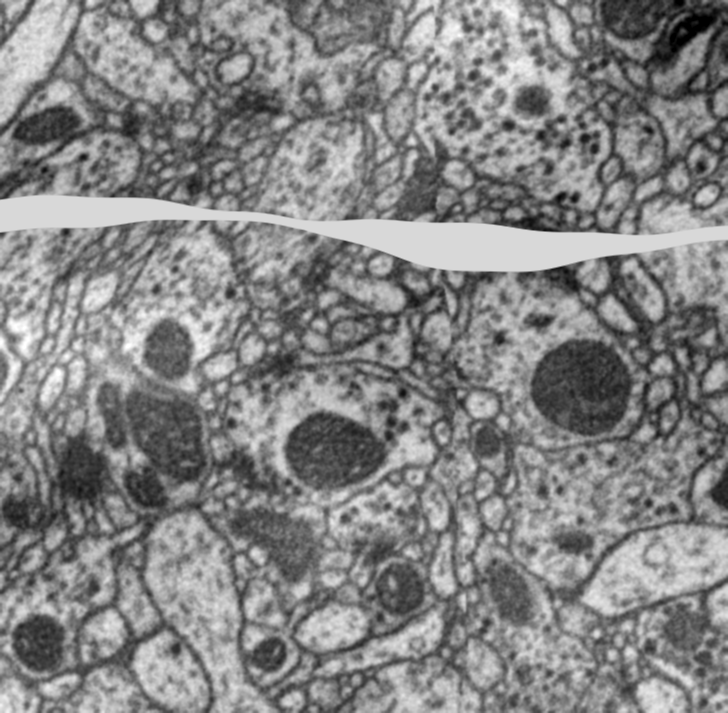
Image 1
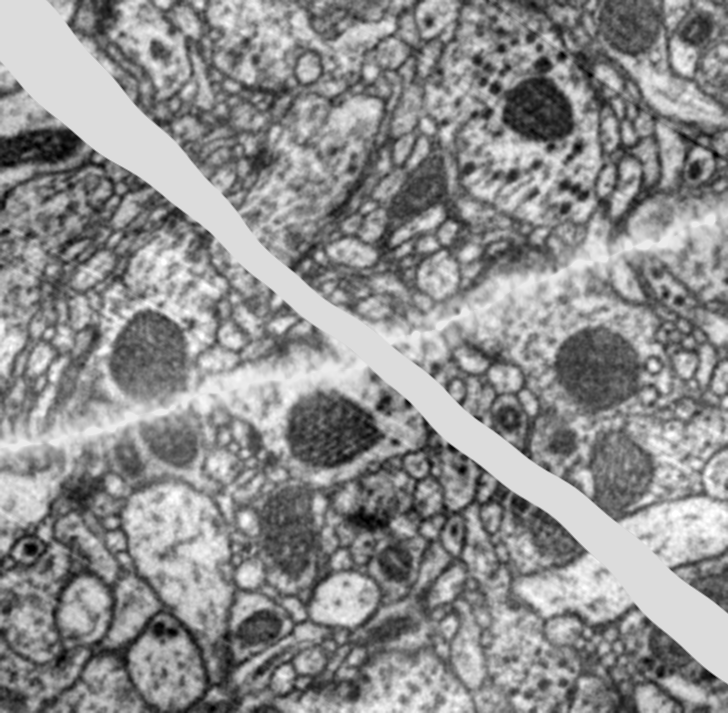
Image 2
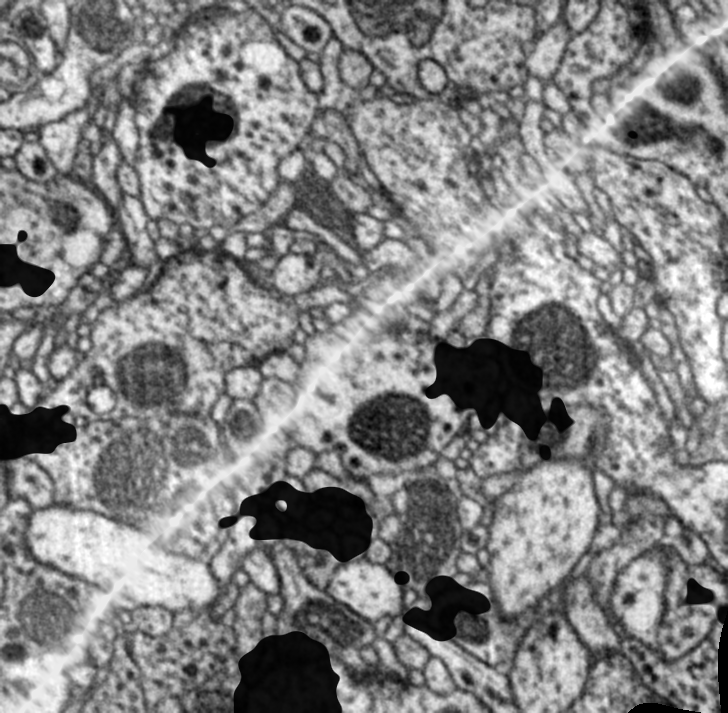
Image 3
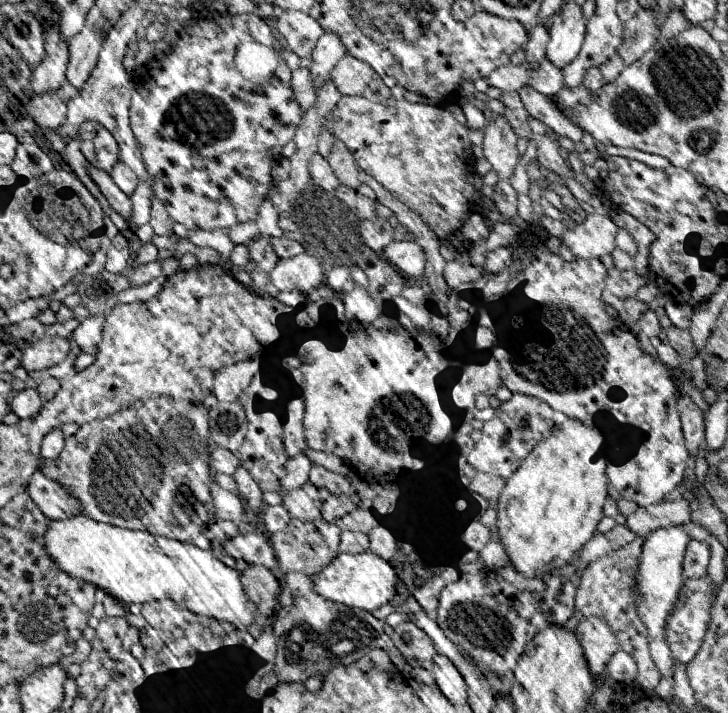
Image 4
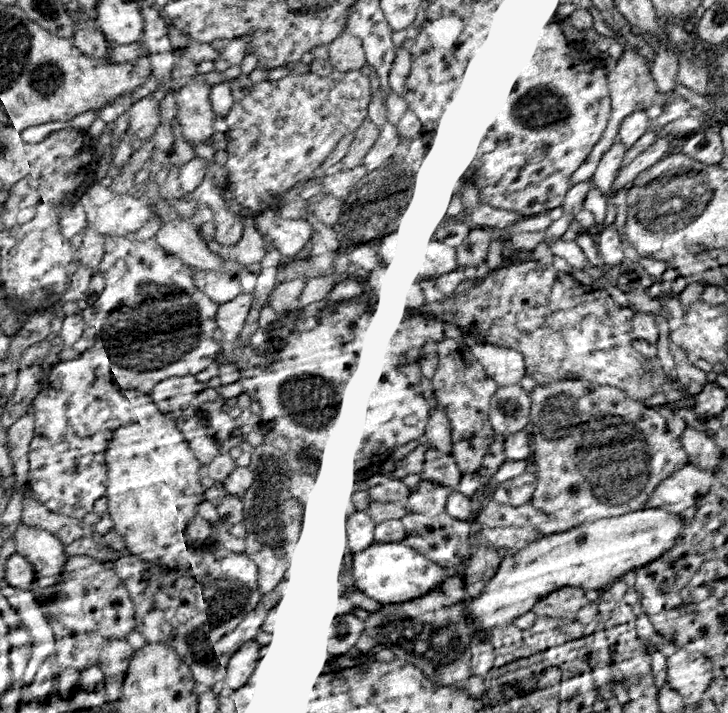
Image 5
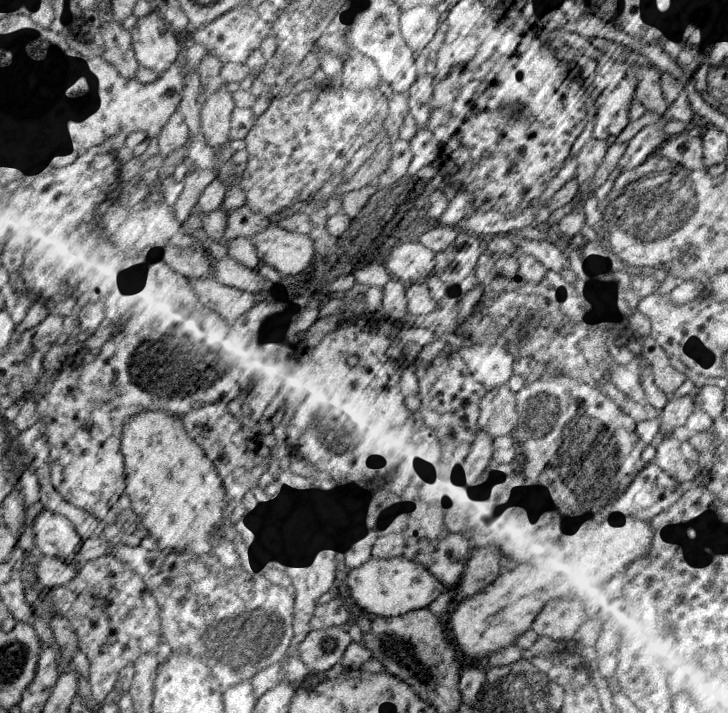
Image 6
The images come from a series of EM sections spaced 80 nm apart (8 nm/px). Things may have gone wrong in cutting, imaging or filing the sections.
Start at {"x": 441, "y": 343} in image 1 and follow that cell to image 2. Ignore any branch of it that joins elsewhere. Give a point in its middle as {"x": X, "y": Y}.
{"x": 439, "y": 276}

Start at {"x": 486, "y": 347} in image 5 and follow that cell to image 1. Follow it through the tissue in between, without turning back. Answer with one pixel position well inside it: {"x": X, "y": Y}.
{"x": 482, "y": 406}

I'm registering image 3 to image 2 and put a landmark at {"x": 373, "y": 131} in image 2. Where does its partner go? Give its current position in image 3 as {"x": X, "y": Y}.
{"x": 367, "y": 141}

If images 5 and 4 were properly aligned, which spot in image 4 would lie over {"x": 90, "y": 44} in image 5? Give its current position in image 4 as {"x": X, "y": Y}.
{"x": 593, "y": 74}

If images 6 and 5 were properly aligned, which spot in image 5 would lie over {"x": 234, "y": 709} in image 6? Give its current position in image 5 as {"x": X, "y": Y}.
{"x": 206, "y": 711}

